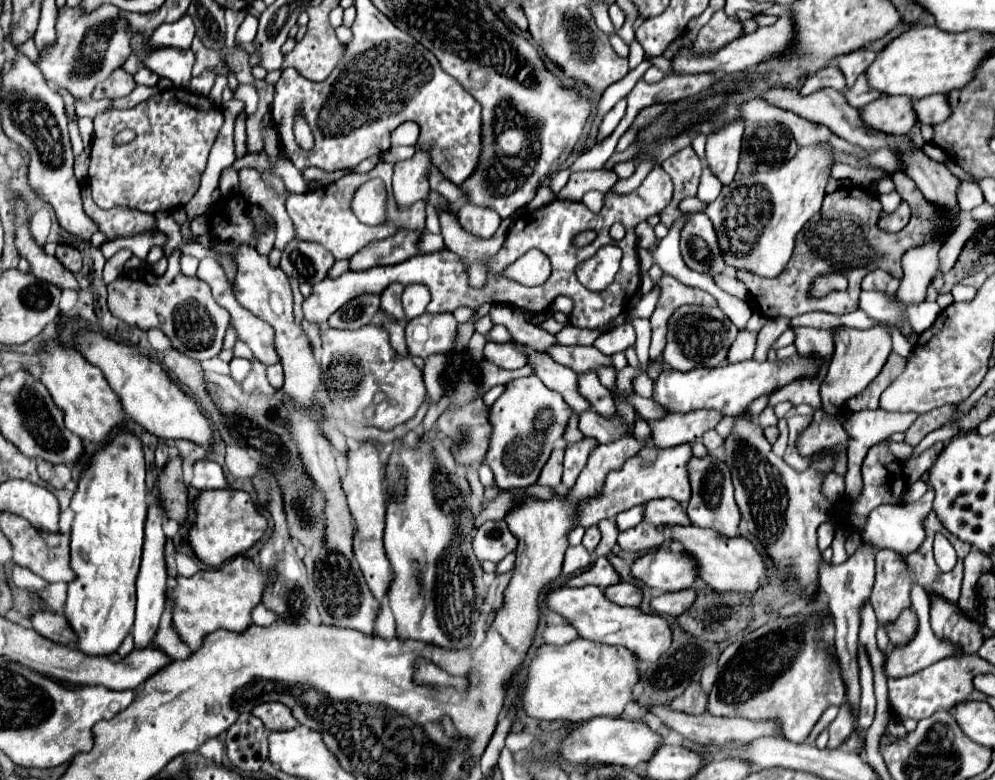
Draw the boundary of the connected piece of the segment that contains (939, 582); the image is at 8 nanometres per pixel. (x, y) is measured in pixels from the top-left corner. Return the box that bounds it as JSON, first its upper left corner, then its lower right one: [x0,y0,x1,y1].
[869,509,971,625]

